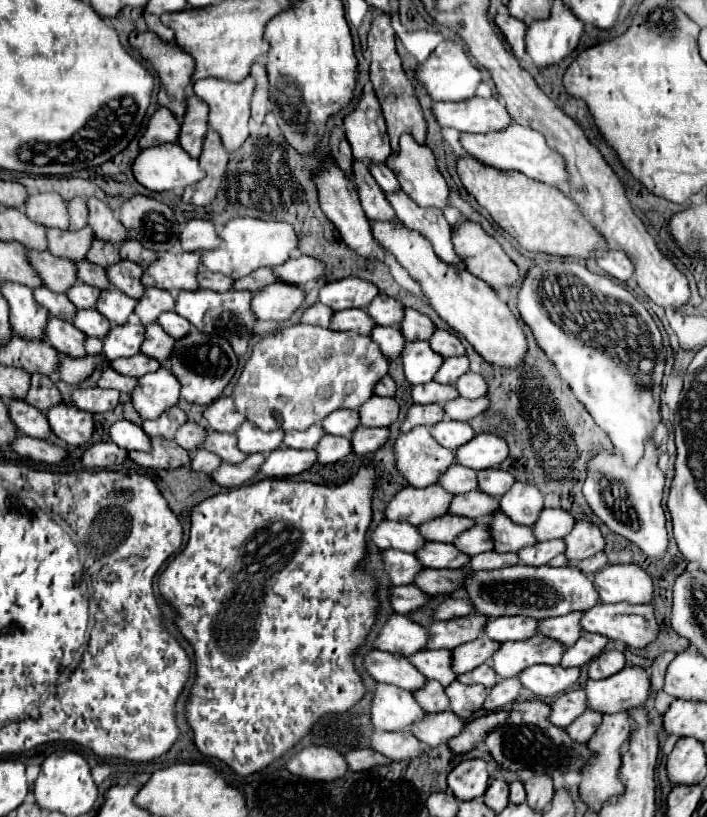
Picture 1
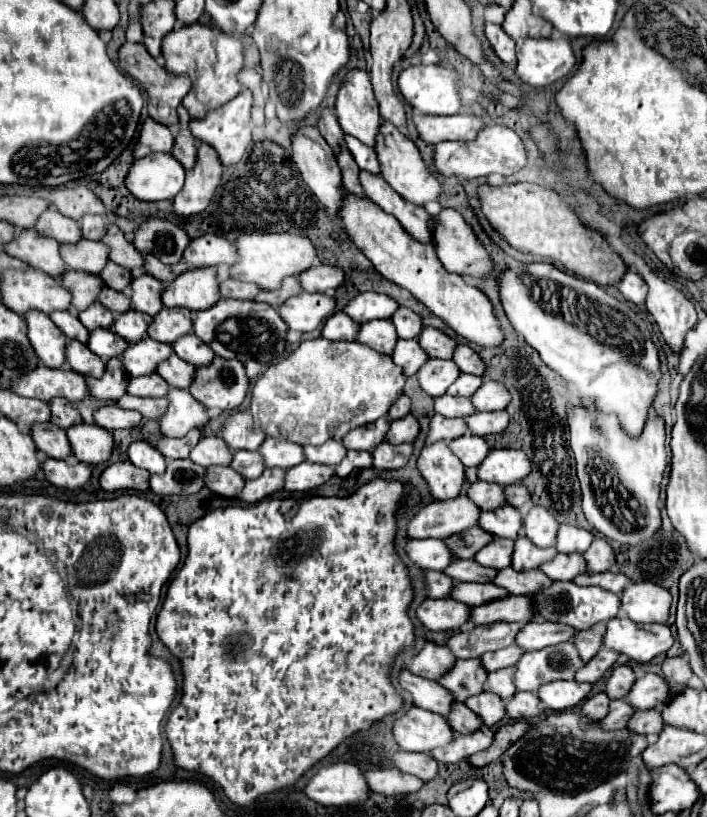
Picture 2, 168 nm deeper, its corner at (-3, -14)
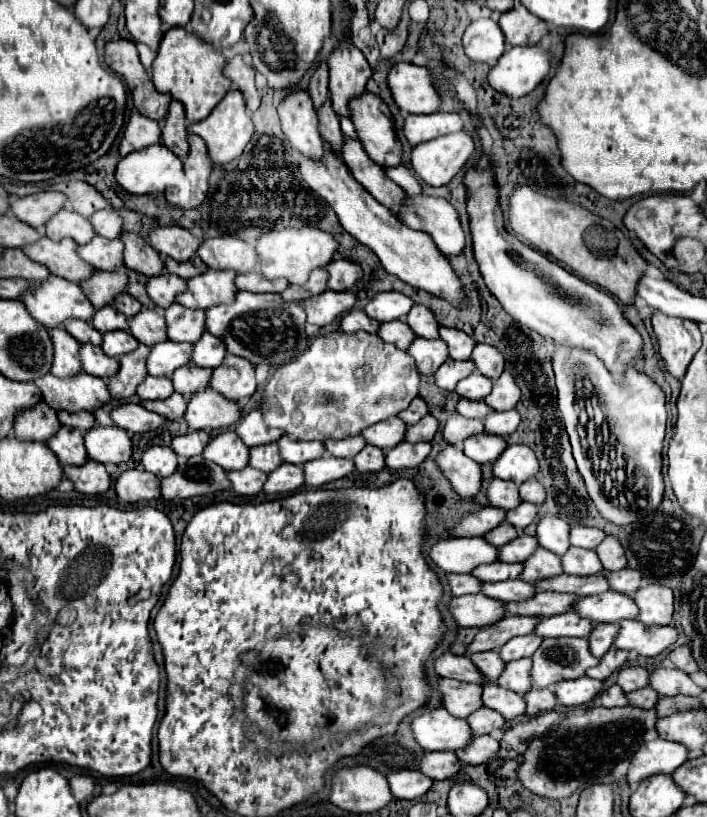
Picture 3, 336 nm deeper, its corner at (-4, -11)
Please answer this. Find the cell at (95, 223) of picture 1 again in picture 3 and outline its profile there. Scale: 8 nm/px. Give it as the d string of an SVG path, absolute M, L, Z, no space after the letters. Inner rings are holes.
M121 233L119 239L125 245L123 261L125 261L127 269L133 269L147 277L155 277L163 271L163 261L161 261L159 253L143 237L139 237L135 233Z

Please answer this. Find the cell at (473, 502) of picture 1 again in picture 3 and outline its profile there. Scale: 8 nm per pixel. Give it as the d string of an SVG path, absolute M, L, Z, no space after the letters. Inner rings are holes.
M521 503L515 509L511 509L511 511L505 513L505 521L511 523L517 531L523 531L535 519L535 515L537 515L537 505Z

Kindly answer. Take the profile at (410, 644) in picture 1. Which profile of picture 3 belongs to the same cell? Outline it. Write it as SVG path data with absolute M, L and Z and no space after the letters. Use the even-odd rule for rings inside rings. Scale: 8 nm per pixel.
M443 653L433 661L435 673L439 677L447 679L457 679L465 683L481 683L483 675L473 667L471 659L467 655L453 655L453 653Z

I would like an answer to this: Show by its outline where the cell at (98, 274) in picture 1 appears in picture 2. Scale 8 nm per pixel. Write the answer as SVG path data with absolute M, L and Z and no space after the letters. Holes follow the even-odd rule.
M108 286L102 288L100 296L98 296L98 302L102 302L108 310L112 310L114 314L124 314L130 310L130 298L124 296L122 292L116 292L116 290L110 290Z

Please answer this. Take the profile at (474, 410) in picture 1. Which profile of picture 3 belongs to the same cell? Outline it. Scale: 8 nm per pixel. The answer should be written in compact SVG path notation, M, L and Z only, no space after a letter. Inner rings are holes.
M515 409L503 411L503 413L491 411L491 413L485 417L483 425L485 425L485 431L487 431L487 433L505 437L505 435L511 435L511 433L517 429L517 425L519 425L519 413L517 413Z

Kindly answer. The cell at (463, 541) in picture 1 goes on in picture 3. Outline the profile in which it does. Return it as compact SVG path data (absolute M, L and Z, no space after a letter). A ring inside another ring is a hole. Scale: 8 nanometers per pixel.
M521 533L513 541L497 549L497 559L505 563L521 563L523 559L527 559L527 555L531 555L531 551L535 551L535 547L539 547L537 541Z

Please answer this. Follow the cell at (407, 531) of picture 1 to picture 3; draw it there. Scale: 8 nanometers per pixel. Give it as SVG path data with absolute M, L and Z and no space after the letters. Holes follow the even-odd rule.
M483 537L441 539L431 547L429 557L447 573L471 573L479 563L497 561L497 547L487 545Z

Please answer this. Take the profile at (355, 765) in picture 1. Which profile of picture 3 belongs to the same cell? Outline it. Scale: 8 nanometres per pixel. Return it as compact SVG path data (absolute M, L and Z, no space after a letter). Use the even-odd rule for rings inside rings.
M401 769L401 771L391 771L387 777L389 789L393 793L393 797L397 799L419 799L421 795L425 795L431 787L431 779L423 777L421 771L409 771L409 769Z

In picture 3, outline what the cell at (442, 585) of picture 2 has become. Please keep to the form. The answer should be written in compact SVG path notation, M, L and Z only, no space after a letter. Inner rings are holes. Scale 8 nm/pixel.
M447 573L447 581L451 585L453 595L465 595L465 593L479 593L479 583L473 575L455 575L455 573Z

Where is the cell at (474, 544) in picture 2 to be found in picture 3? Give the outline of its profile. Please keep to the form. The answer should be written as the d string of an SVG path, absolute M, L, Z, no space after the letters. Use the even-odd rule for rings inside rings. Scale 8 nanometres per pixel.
M501 523L501 525L497 525L495 529L491 529L491 531L487 531L487 533L483 535L483 539L485 539L487 543L495 545L495 547L501 547L501 545L509 543L509 541L515 539L515 537L517 537L517 531L515 531L515 527L509 527L509 523Z

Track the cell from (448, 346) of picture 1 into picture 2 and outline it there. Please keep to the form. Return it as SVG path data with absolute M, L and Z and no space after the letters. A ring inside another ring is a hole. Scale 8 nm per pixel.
M458 346L456 352L454 352L454 358L452 358L458 368L466 374L476 374L476 376L482 376L484 370L486 370L486 364L484 360L480 358L480 354L476 350L472 350L470 346Z

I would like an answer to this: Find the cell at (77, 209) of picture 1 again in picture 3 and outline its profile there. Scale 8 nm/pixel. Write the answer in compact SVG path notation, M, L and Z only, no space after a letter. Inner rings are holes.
M97 211L91 215L91 225L95 229L97 235L107 237L107 239L115 239L121 233L121 217L115 211Z

